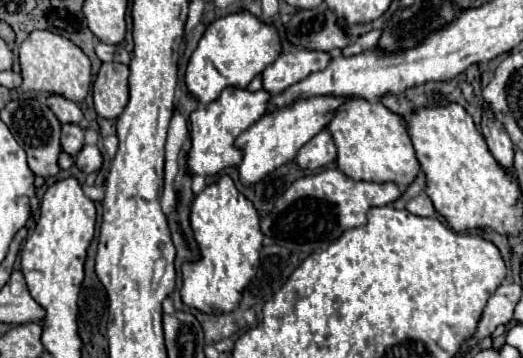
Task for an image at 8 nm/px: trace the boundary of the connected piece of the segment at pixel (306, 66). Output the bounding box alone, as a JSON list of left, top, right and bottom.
[262,49,330,95]

